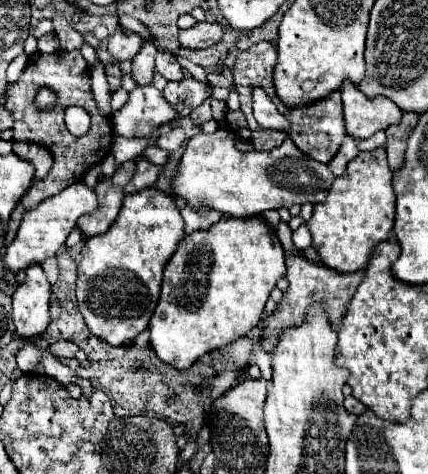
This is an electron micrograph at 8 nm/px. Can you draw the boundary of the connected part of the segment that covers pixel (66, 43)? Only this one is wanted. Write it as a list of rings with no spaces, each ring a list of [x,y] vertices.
[[[56,16],[54,18],[54,32],[60,40],[60,48],[62,50],[74,50],[74,48],[82,48],[86,42],[84,42],[84,36],[80,32],[76,32],[68,22],[66,18],[62,16]]]

